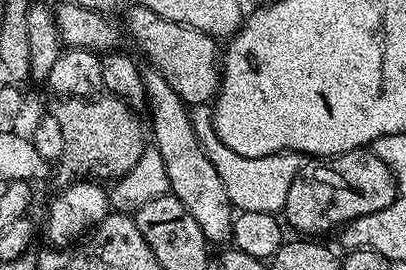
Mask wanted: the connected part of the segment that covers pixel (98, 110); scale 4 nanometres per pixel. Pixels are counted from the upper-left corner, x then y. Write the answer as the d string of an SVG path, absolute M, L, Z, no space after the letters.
M101 95L96 99L57 99L54 102L51 115L61 119L65 144L65 155L55 169L58 186L72 185L82 179L116 179L135 167L139 155L147 148L147 133L141 130L141 121L133 114L136 112L120 97Z

